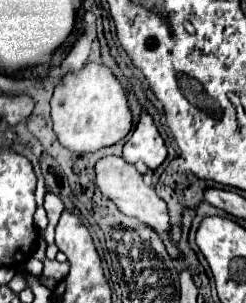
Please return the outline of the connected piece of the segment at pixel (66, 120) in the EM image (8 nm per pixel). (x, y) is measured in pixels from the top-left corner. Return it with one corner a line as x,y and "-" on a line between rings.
87,62
81,70
71,70
63,76
63,80
59,82
51,98
51,120
53,120
53,130
59,142
71,152
97,152
125,138
133,126
133,116
131,116
129,98
127,98
125,88
117,80
117,76
99,62

